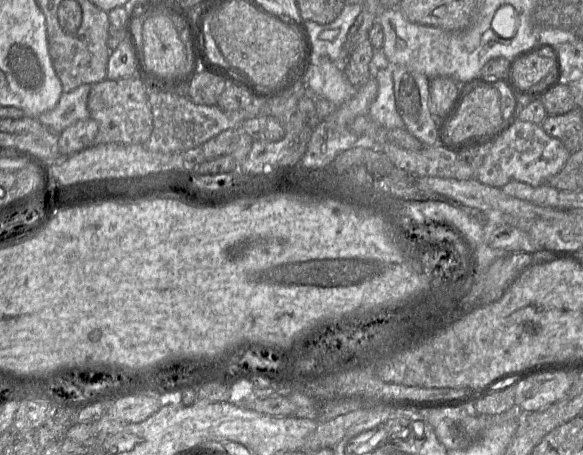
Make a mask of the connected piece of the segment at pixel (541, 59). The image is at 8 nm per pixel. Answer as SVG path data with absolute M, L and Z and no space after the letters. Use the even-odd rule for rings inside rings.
M538 54L519 58L512 64L513 80L518 87L524 90L542 90L552 82L554 74L554 61L550 57ZM541 80L537 89L531 88Z

